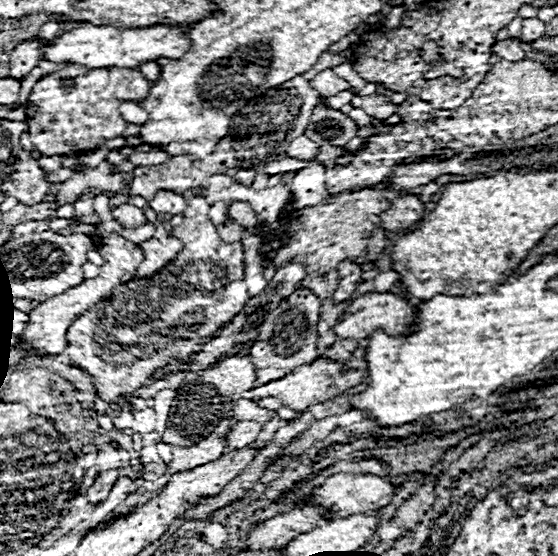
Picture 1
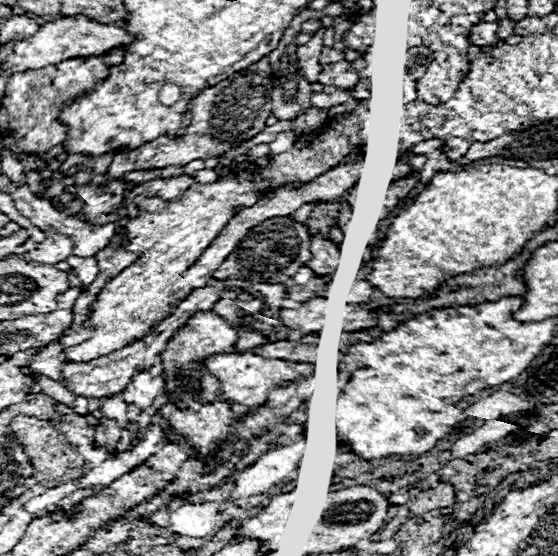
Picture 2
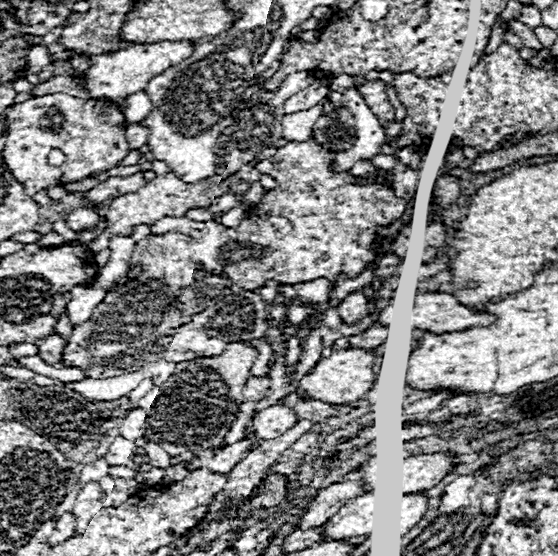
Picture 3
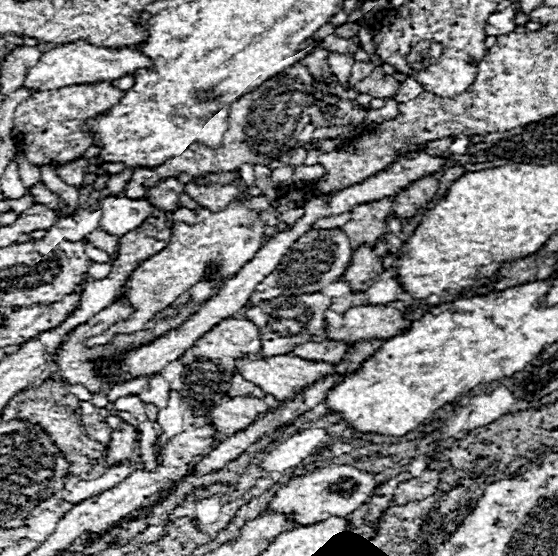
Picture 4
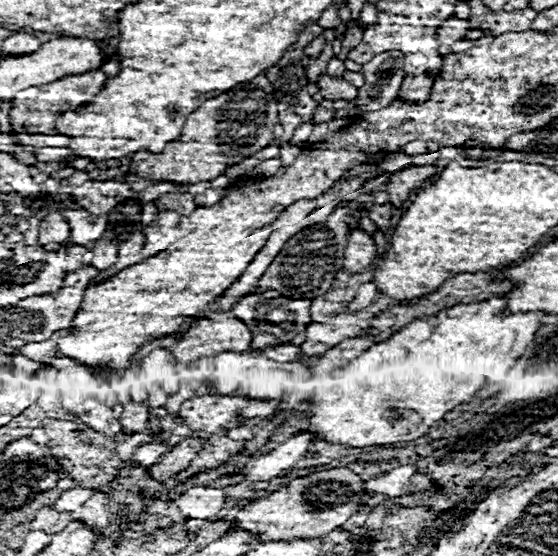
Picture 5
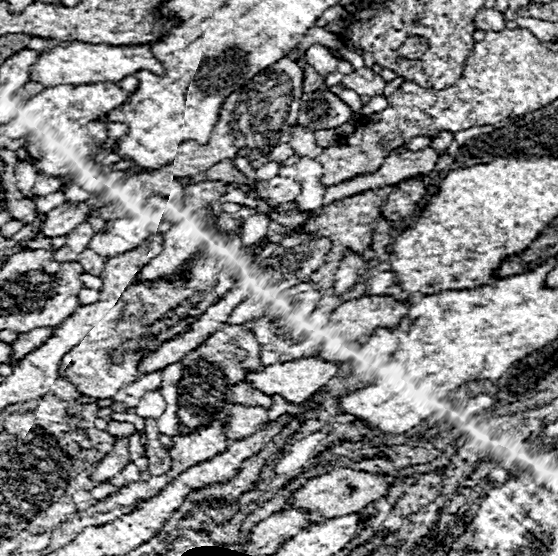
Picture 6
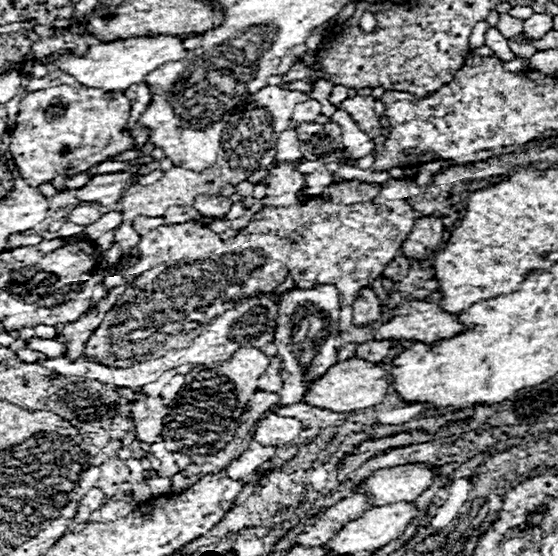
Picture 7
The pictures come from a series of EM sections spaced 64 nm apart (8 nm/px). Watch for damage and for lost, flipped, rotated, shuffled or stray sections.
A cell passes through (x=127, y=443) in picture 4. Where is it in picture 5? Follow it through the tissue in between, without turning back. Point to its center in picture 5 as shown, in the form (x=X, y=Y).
(x=135, y=416)

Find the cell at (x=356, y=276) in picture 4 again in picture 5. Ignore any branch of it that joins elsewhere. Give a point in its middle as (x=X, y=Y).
(x=361, y=249)

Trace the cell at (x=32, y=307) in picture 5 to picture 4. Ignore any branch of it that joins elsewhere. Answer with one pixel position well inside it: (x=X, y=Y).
(x=24, y=324)

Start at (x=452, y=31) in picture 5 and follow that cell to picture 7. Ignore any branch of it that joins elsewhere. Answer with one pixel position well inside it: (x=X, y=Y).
(x=495, y=40)

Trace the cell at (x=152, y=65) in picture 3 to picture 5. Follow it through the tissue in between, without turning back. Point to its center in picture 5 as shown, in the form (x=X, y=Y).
(x=61, y=58)

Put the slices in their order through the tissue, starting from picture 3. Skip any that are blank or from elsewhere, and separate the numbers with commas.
3, 7, 1, 6, 4, 2, 5

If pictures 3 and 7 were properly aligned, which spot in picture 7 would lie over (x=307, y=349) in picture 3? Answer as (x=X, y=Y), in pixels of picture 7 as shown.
(x=320, y=358)

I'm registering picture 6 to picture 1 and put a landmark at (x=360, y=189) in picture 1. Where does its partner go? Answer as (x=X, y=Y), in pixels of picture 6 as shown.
(x=362, y=184)

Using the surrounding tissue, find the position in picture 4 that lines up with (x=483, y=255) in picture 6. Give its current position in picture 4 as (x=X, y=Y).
(x=497, y=261)

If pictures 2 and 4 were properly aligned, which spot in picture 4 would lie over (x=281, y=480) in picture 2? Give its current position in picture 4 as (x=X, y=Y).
(x=291, y=463)

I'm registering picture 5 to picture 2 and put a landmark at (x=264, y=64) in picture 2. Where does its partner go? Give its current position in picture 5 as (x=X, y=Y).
(x=267, y=80)

